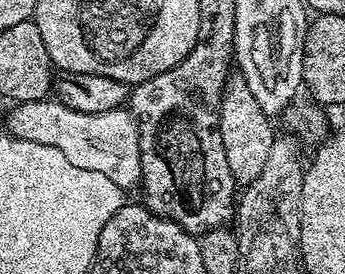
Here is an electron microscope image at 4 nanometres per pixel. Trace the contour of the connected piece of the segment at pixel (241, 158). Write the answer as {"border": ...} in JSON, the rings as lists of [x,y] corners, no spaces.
{"border":[[[231,75],[222,95],[222,105],[218,108],[218,129],[220,130],[220,142],[224,142],[224,158],[228,158],[228,170],[232,170],[235,185],[245,186],[256,182],[256,178],[260,178],[264,165],[268,163],[268,154],[272,150],[272,142],[276,135],[274,124],[272,117],[264,114],[264,110],[260,110],[260,102],[256,102],[252,90],[248,90],[248,82],[244,82],[242,75]]]}

